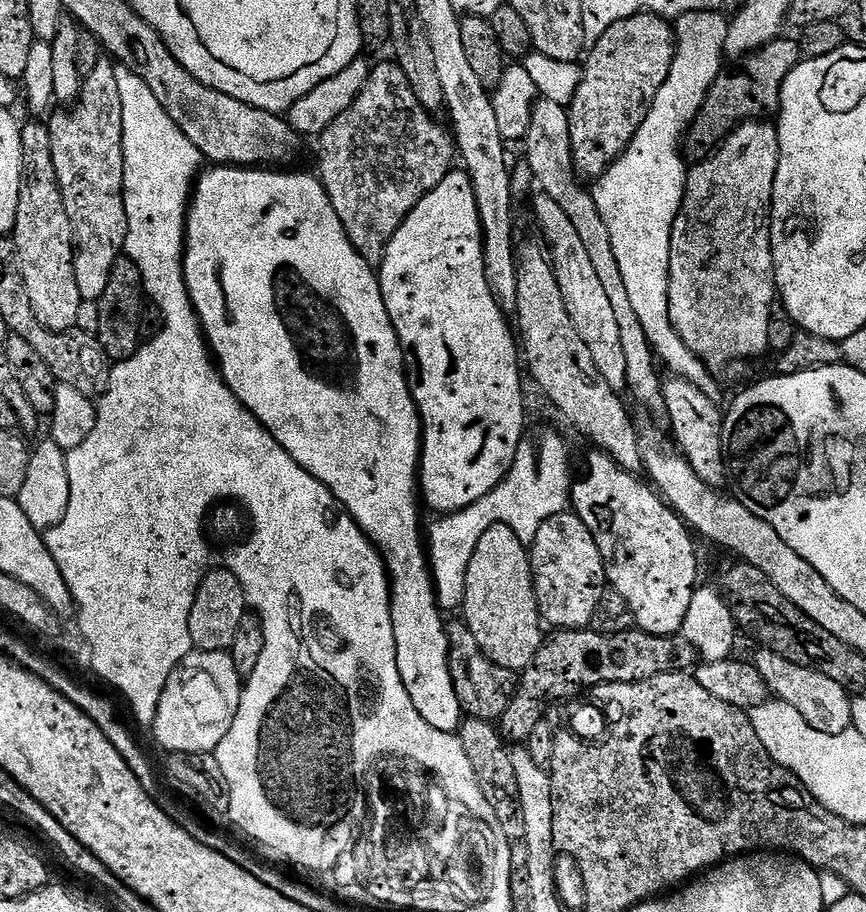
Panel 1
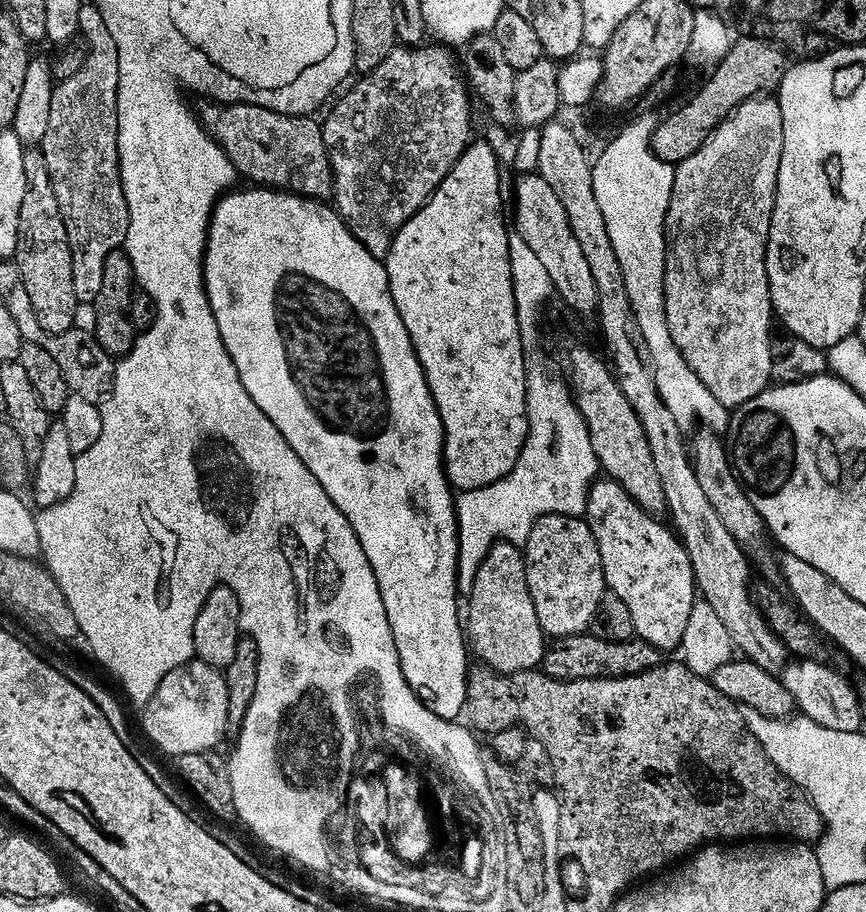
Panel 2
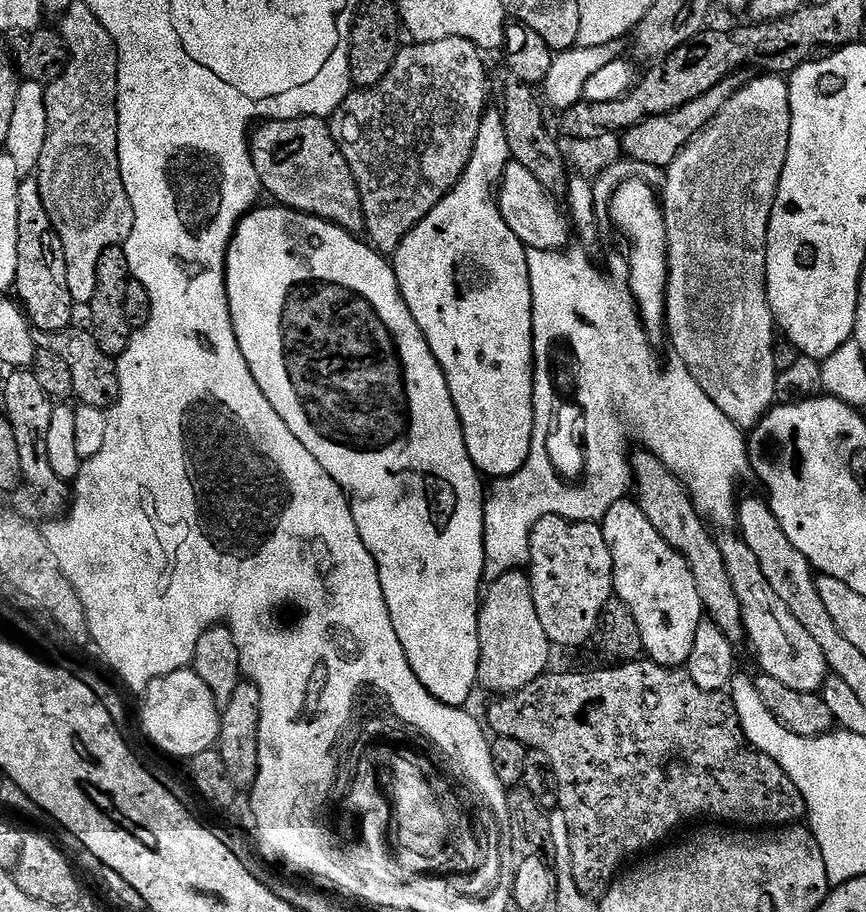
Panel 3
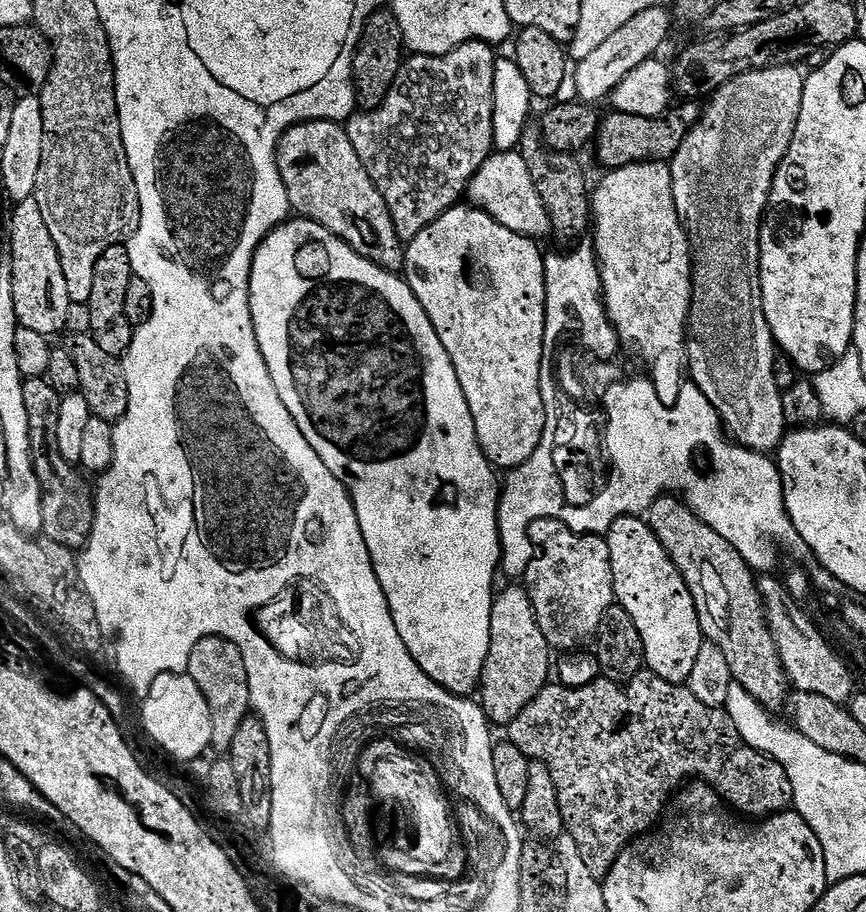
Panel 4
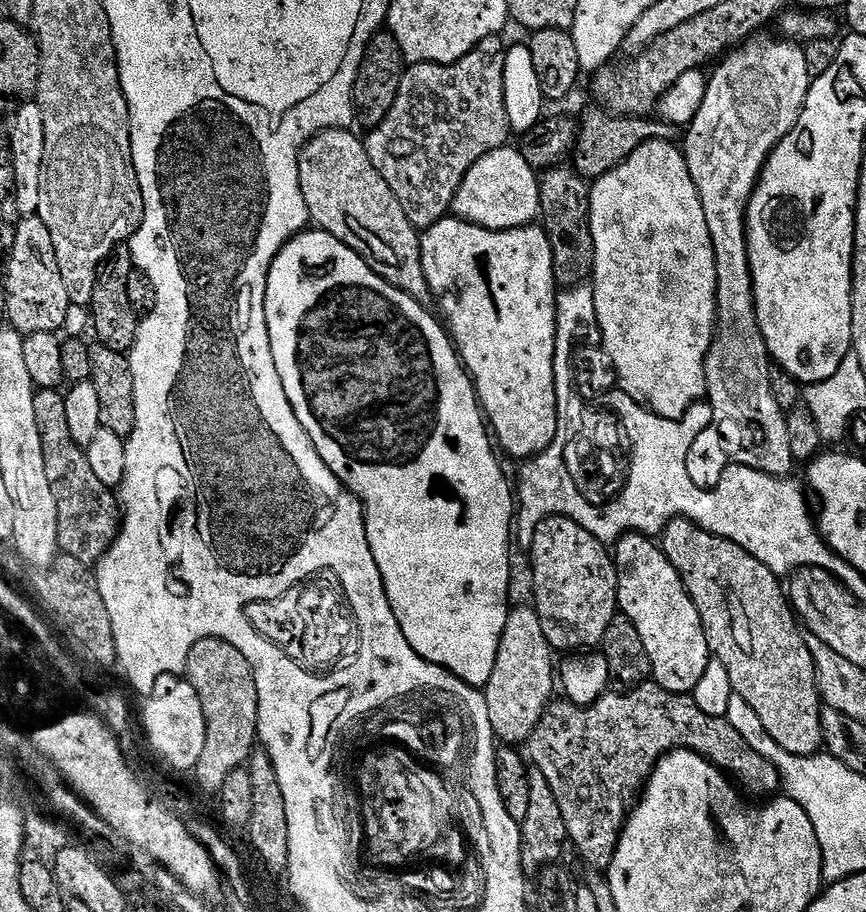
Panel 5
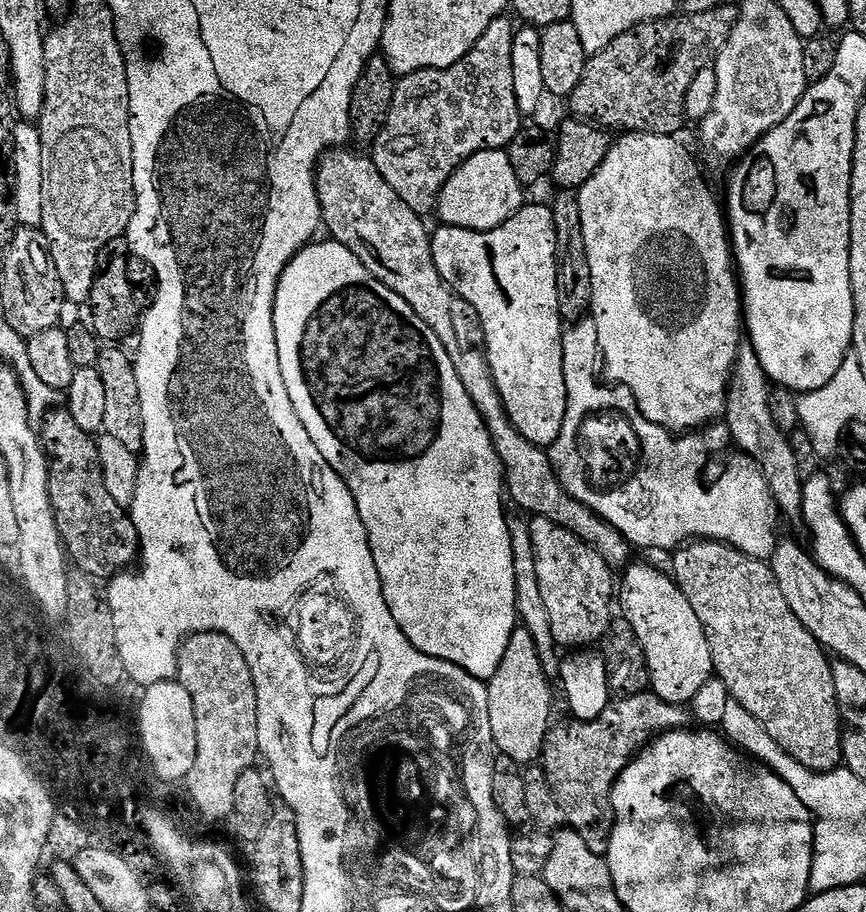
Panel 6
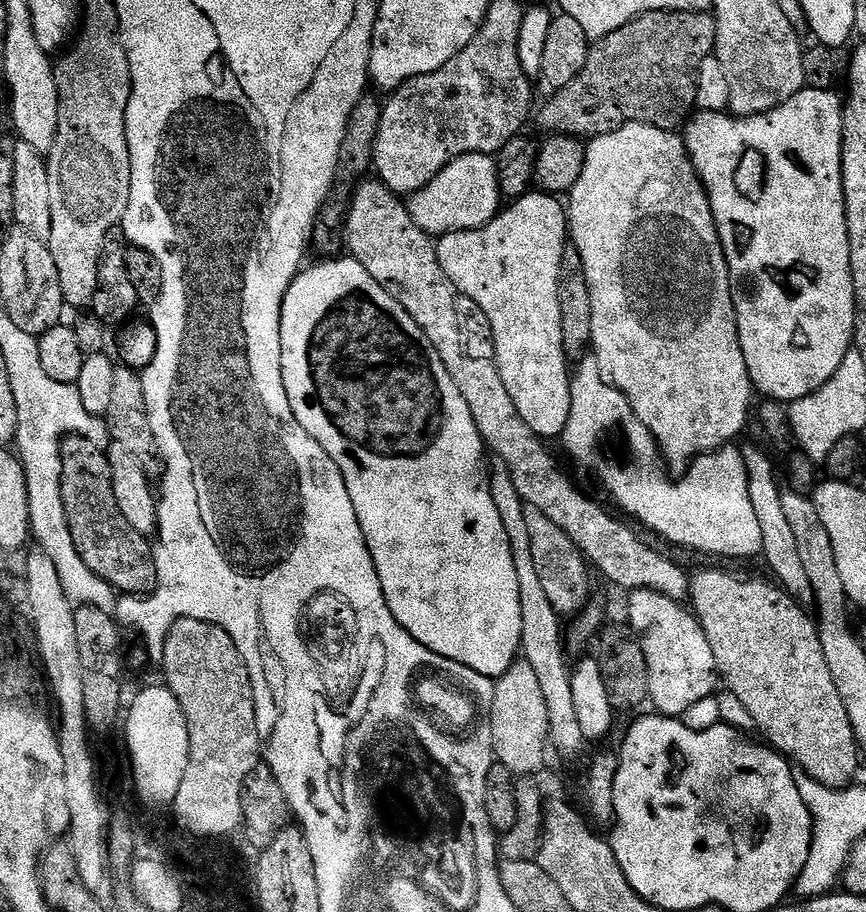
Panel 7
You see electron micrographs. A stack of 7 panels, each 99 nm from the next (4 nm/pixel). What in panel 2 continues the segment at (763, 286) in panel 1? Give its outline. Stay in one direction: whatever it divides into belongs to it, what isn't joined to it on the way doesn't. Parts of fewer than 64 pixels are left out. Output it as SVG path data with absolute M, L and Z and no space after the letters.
M761 94L754 100L742 102L716 127L716 132L706 138L702 150L698 154L690 154L686 162L675 165L676 177L674 186L666 200L666 215L664 217L664 231L666 233L666 259L664 262L664 305L666 318L670 326L670 338L674 338L674 346L686 358L690 370L702 378L706 390L722 402L730 410L740 408L746 402L758 398L758 394L766 391L772 381L772 365L774 357L770 350L772 333L774 331L774 313L772 311L772 295L770 294L770 278L768 277L768 239L772 215L776 205L776 191L778 190L778 170L782 166L782 146L786 146L786 130L782 130L782 106L779 99L768 94Z

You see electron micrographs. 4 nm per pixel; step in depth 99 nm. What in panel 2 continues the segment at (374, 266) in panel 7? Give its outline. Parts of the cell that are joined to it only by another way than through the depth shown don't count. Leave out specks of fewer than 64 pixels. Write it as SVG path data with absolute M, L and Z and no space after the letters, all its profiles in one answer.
M253 104L208 106L202 123L208 135L230 158L237 173L256 186L292 192L310 200L328 202L333 199L335 180L326 150L321 121L312 116L287 116Z

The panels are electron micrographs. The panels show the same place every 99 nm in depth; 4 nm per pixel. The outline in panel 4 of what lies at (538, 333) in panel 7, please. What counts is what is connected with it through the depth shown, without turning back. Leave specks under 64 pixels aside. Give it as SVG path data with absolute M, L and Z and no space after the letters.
M461 202L456 207L443 212L441 216L422 234L407 241L404 249L404 267L402 275L408 281L410 290L422 302L422 310L430 318L434 330L438 330L438 338L442 338L442 346L446 346L446 354L450 354L450 362L454 362L454 370L458 374L458 382L462 386L462 394L466 394L466 406L470 406L470 414L474 418L474 430L478 434L478 442L482 446L482 454L492 463L497 470L511 470L522 466L538 450L538 446L546 440L546 413L540 393L540 375L546 366L546 345L544 343L544 331L546 330L546 282L544 281L545 253L540 252L541 245L528 236L518 234L514 230L506 230L490 214L482 209L469 206Z

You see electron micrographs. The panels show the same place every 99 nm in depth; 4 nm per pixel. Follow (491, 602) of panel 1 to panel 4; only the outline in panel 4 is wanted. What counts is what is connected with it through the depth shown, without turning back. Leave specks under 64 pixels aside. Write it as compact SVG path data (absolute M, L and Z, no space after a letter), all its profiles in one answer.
M508 588L492 601L490 614L490 654L486 654L486 666L482 670L478 703L484 715L493 725L507 726L534 702L544 685L549 683L554 668L554 652L548 647L546 634L538 626L534 606L528 597L528 589Z

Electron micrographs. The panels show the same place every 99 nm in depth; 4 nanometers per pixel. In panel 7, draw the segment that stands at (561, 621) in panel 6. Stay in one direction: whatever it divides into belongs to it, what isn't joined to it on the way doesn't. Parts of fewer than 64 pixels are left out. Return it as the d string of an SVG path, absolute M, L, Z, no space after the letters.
M525 507L524 512L534 567L538 570L538 579L542 582L543 592L550 600L550 605L561 617L571 617L589 603L588 572L590 573L590 565L578 550L578 546L574 546L574 542L570 542L570 538L566 538L566 534L562 534L562 530L558 530L558 526L554 526L554 522L550 522L550 518L542 514L542 510Z

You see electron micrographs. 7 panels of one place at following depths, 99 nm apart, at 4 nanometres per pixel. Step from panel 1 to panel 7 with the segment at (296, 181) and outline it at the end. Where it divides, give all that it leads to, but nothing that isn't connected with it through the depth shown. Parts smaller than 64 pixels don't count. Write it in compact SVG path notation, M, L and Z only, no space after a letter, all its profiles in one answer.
M328 258L325 264L305 267L292 281L284 299L280 319L282 382L286 388L286 398L290 400L290 410L294 410L294 418L298 418L302 430L306 430L306 434L310 434L310 438L314 438L338 466L346 482L350 502L354 502L354 514L358 514L358 526L362 528L374 570L378 572L386 606L390 606L390 614L394 614L398 626L402 626L402 630L409 632L417 642L440 658L450 658L483 676L499 678L510 665L516 663L521 651L521 605L510 541L494 507L494 499L491 498L490 472L488 468L484 469L486 449L483 438L478 434L478 426L474 426L474 414L470 414L462 394L458 394L454 382L450 382L446 366L442 366L425 340L424 332L418 330L414 318L410 318L410 314L398 306L396 299L368 273L366 266L351 258L336 259L340 258Z

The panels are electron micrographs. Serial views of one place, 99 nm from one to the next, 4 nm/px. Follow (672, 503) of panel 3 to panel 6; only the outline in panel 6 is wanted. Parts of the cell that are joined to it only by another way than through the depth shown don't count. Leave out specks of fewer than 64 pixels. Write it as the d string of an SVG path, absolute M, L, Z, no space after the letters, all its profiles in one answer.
M695 539L675 549L670 575L676 585L690 598L702 630L710 642L712 667L715 675L726 682L726 690L794 758L815 772L832 772L841 767L842 717L838 698L834 694L833 661L813 634L794 616L782 594L781 587L768 562L747 556L742 550L718 540Z

